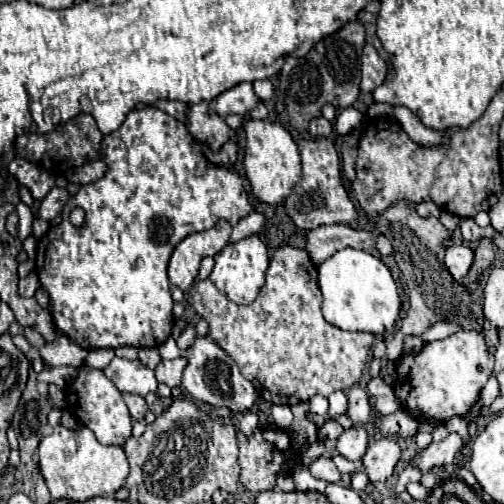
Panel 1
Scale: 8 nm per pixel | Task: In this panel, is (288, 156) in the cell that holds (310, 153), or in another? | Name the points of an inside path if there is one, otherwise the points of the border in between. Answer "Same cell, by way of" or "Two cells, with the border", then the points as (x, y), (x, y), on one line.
Two cells, with the border (282, 207), (289, 198), (290, 192), (293, 192), (295, 185), (300, 183), (302, 179), (302, 161), (299, 146), (296, 142), (297, 137)

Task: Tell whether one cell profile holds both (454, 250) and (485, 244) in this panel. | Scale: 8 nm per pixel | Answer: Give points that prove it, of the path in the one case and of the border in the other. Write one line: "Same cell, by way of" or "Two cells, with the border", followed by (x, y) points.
Two cells, with the border (465, 281), (469, 269), (471, 268), (471, 265), (474, 261), (473, 245)

